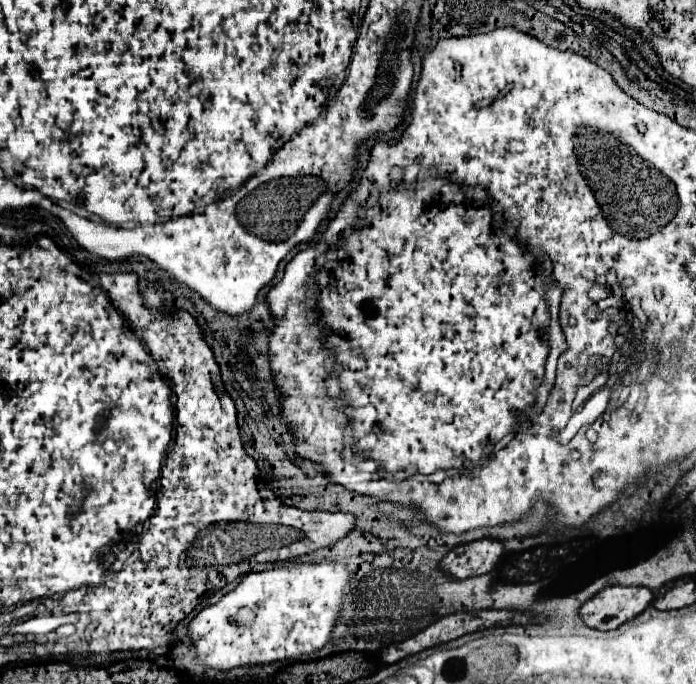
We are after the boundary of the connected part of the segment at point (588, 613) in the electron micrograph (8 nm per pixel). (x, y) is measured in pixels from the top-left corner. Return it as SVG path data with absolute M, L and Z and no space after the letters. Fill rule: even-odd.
M607 586L581 606L579 616L589 628L615 630L641 614L653 602L653 596L641 586Z

